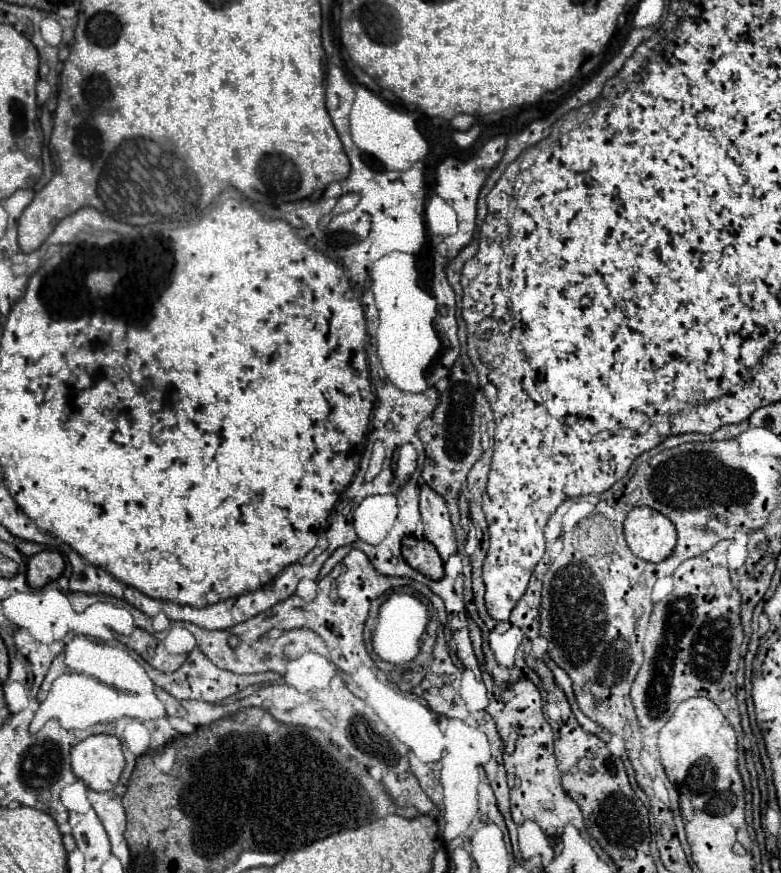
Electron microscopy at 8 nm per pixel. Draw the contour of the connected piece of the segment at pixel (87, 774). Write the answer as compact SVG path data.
M94 734L72 748L72 772L88 788L114 790L124 770L122 742L110 734Z

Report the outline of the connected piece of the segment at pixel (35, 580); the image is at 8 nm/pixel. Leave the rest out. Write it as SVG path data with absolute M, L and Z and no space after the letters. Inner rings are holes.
M44 550L28 560L26 582L30 588L44 588L48 582L58 580L62 572L64 572L64 558L54 550Z

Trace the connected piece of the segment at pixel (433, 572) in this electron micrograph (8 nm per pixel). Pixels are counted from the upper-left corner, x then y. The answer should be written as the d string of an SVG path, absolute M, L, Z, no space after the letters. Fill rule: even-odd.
M406 536L402 540L402 556L414 570L422 572L432 580L438 580L444 576L444 562L438 556L434 544L430 544L428 540Z

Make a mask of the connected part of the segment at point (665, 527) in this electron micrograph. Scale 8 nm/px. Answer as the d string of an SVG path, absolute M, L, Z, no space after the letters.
M638 506L628 512L624 522L624 536L630 550L638 558L648 562L662 562L674 552L678 532L674 524L660 512L648 506Z

